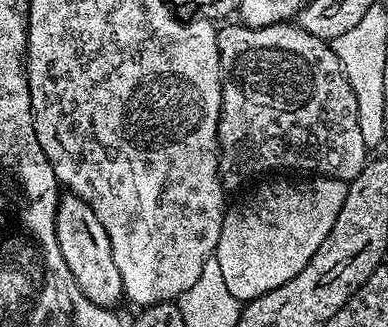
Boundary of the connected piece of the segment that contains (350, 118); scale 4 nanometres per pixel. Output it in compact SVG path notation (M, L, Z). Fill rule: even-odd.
M290 21L274 23L271 27L224 26L218 27L222 66L218 176L222 178L223 188L248 182L250 175L246 171L274 171L277 167L291 167L314 177L355 179L368 161L368 146L360 131L356 95L331 44L312 37L312 33Z

